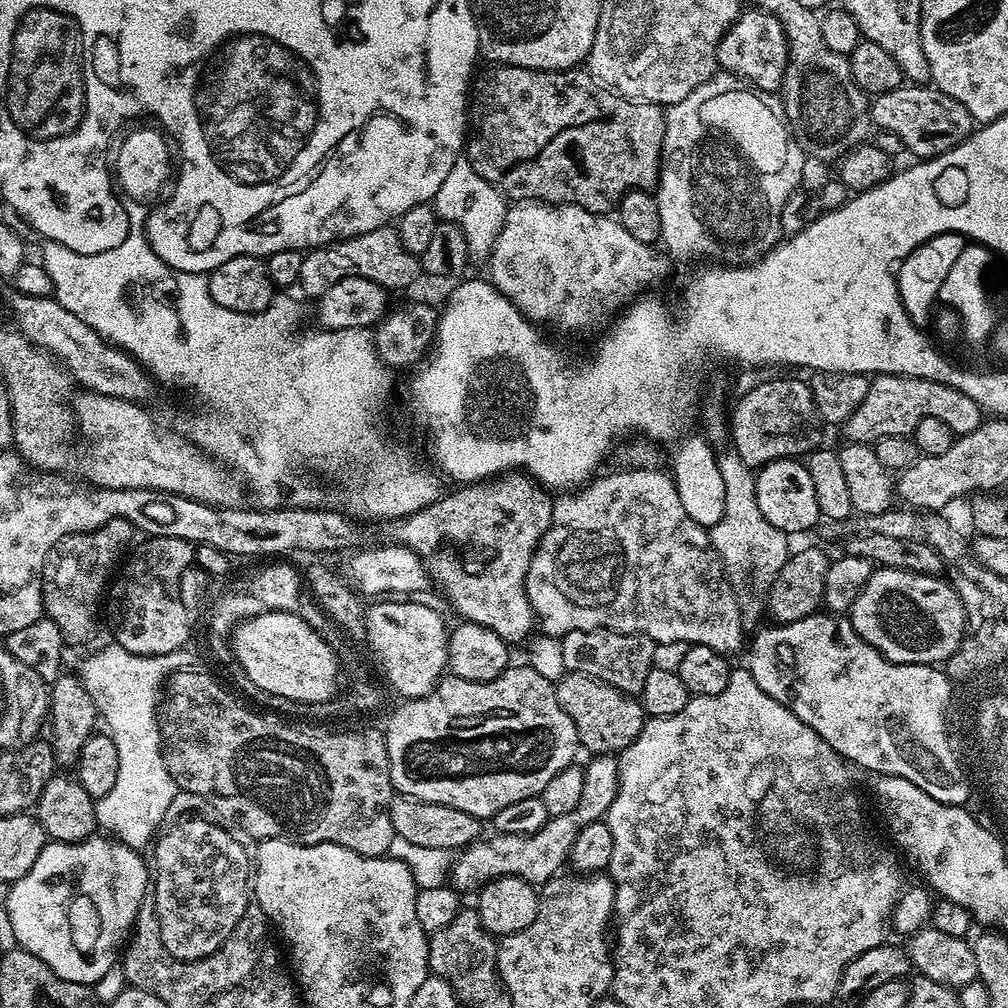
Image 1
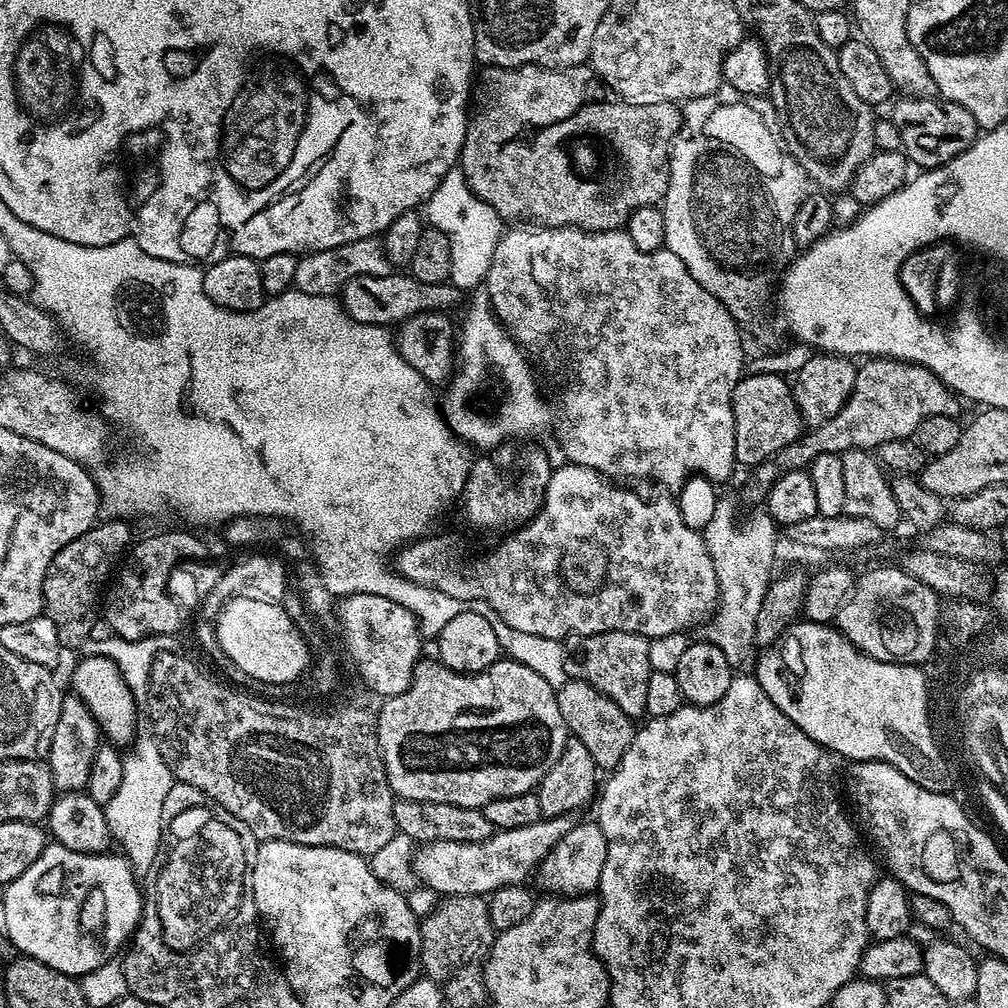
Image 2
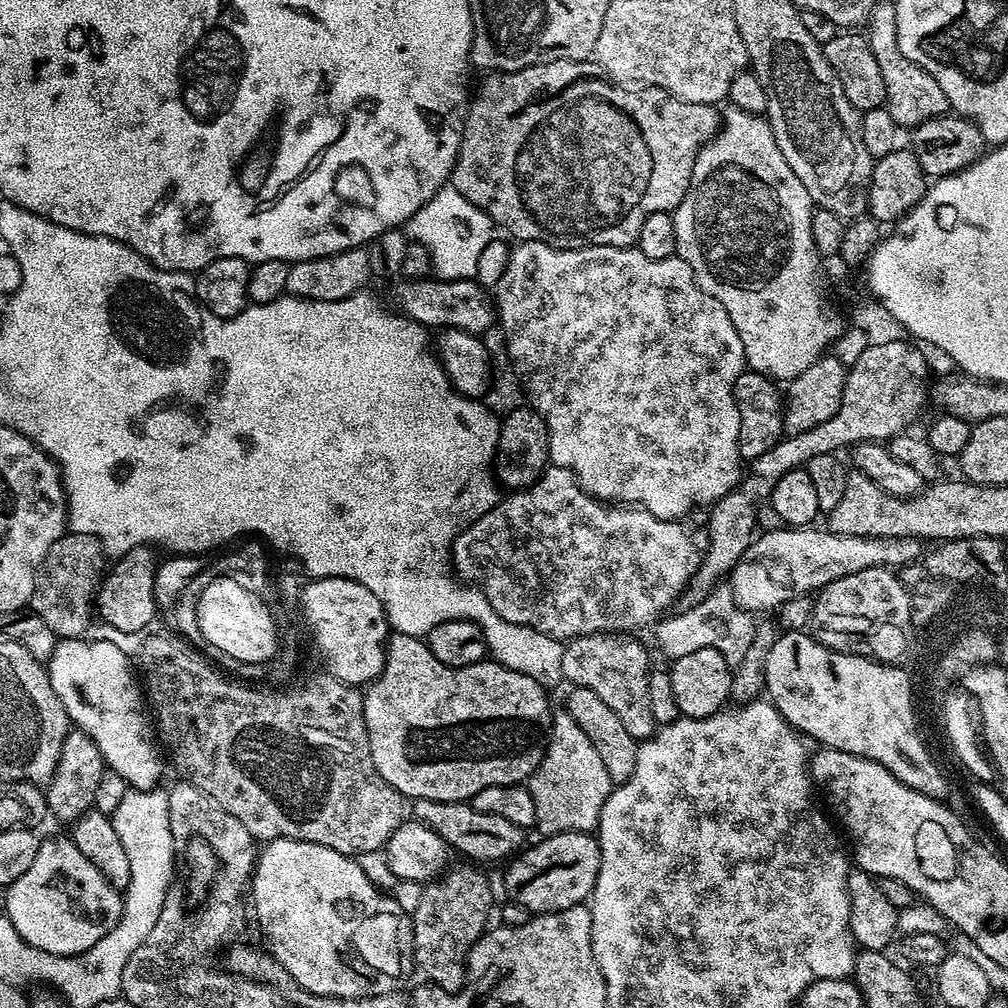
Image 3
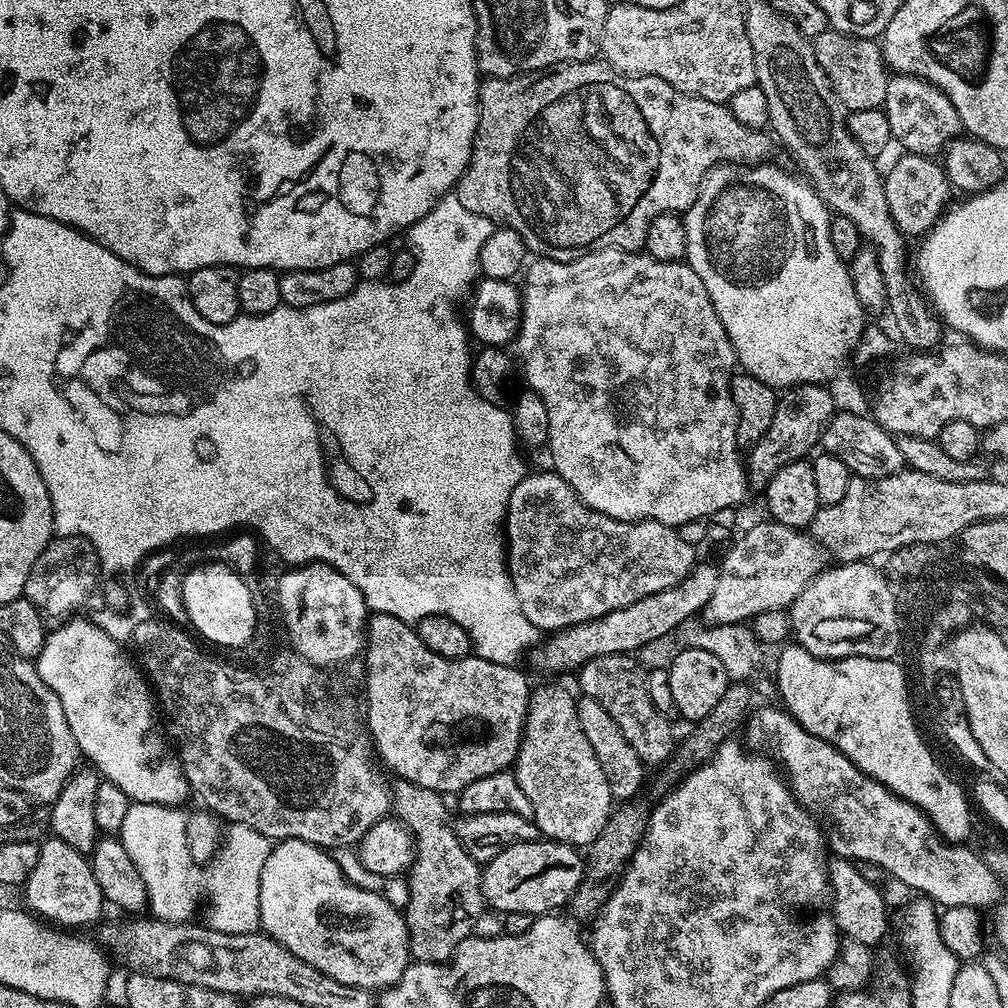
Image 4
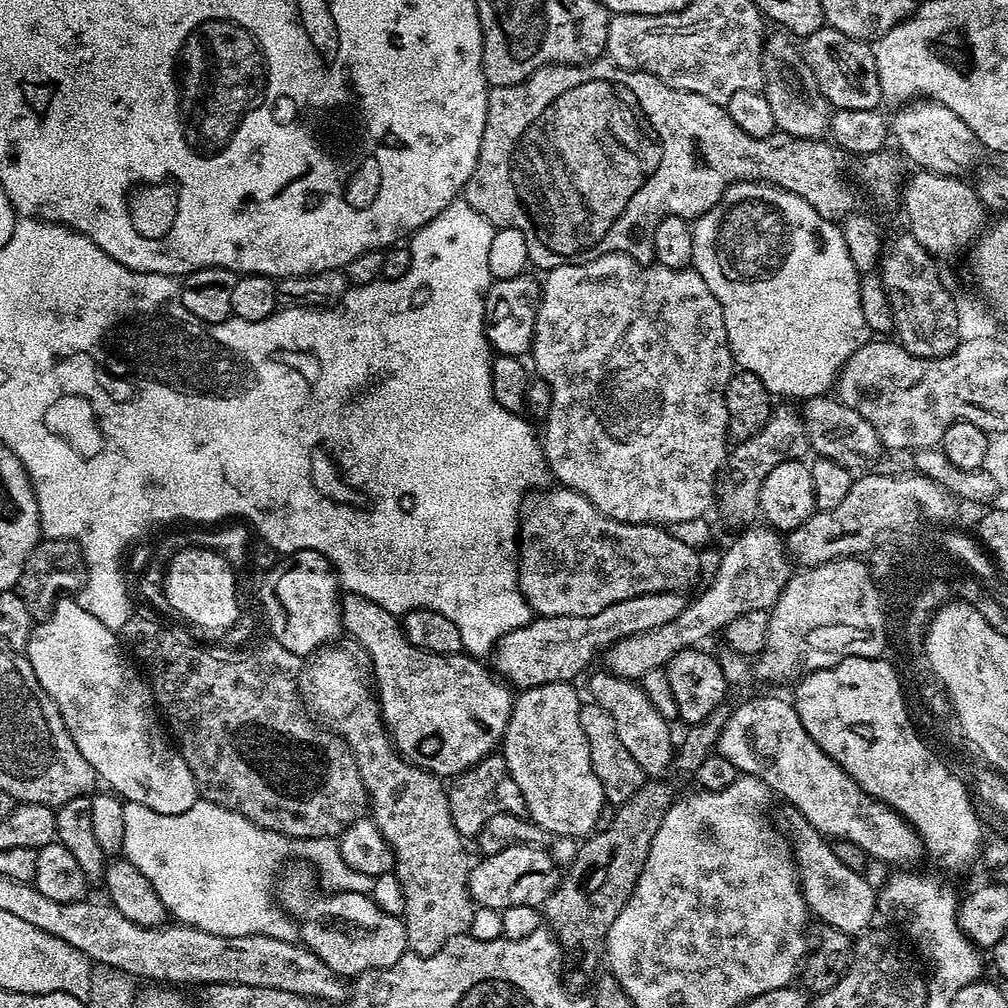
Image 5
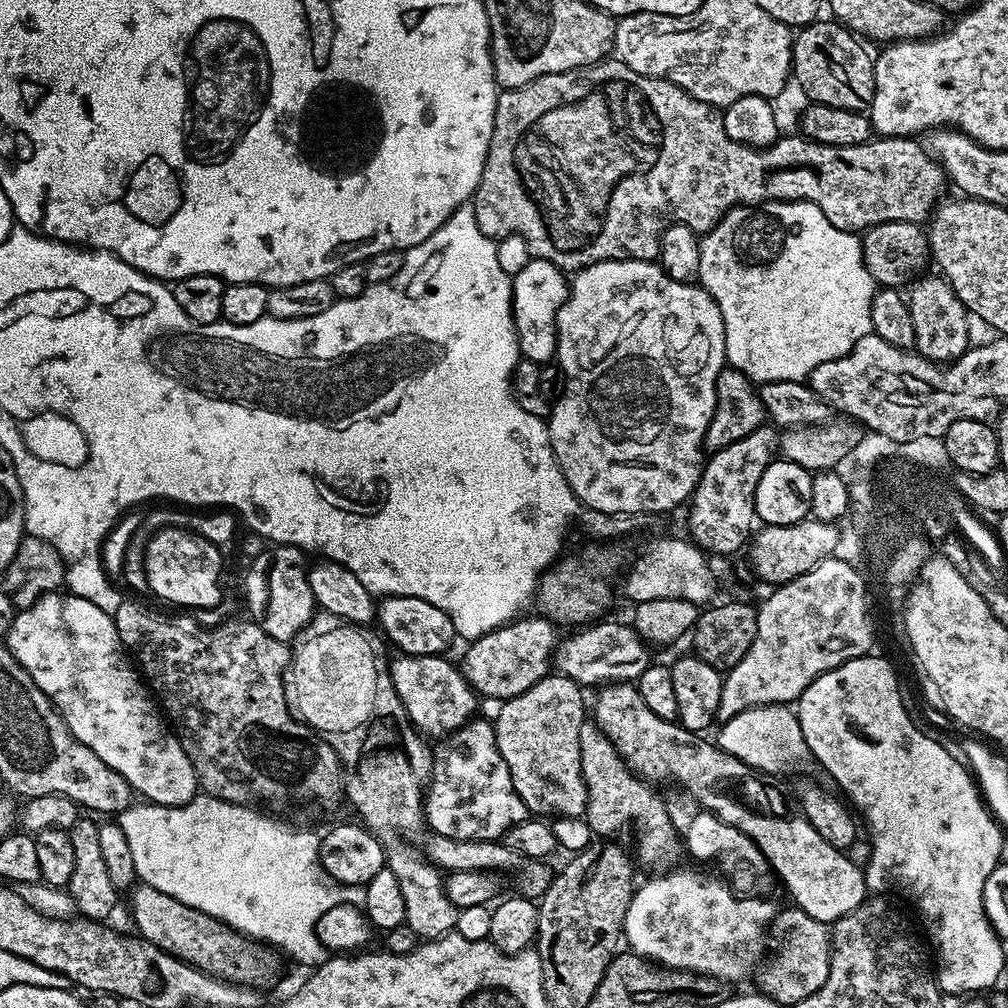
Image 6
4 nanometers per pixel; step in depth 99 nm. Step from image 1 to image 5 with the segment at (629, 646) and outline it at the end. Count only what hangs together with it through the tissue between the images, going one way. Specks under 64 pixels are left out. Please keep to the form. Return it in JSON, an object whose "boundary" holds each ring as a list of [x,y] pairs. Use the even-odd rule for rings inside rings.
{"boundary":[[[607,670],[599,671],[596,673],[593,671],[587,677],[587,680],[589,679],[588,692],[592,695],[589,697],[598,706],[602,706],[602,710],[606,710],[606,714],[610,714],[610,718],[614,718],[614,726],[618,726],[618,738],[622,738],[626,750],[630,750],[634,762],[638,762],[638,766],[642,766],[645,777],[663,777],[664,771],[668,767],[671,769],[674,764],[673,725],[666,718],[662,718],[662,714],[658,714],[658,710],[654,710],[650,698],[646,698],[643,687],[637,681],[616,676]]]}

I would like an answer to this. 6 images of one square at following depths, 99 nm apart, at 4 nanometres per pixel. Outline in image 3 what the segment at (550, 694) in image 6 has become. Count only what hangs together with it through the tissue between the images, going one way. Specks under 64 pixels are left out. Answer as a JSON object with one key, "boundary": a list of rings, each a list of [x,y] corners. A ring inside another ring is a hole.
{"boundary":[[[560,708],[553,713],[552,729],[549,732],[548,749],[542,762],[528,779],[531,797],[534,798],[536,828],[541,835],[556,835],[564,832],[592,832],[599,827],[602,806],[614,787],[612,779],[598,755],[598,750],[570,717],[567,709]]]}

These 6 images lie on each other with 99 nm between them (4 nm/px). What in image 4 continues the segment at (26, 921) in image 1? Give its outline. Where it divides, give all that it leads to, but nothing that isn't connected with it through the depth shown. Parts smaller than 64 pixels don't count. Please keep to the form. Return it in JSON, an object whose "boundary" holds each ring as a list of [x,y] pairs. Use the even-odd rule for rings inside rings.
{"boundary":[[[46,840],[40,844],[38,866],[34,866],[34,874],[30,874],[28,881],[22,885],[22,892],[28,899],[27,907],[37,917],[60,926],[94,923],[106,909],[106,901],[98,886],[98,878],[94,878],[92,873],[89,857],[74,850],[74,846],[66,846],[66,842],[61,840]]]}

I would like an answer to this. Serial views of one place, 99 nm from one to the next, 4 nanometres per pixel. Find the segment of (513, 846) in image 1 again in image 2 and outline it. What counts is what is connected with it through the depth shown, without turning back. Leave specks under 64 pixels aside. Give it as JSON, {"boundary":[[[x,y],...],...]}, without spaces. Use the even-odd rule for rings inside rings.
{"boundary":[[[571,815],[542,818],[514,830],[493,831],[489,840],[482,842],[430,842],[415,849],[412,861],[416,879],[430,886],[430,890],[446,896],[487,897],[494,890],[511,884],[524,884],[533,879],[541,862],[570,834],[574,823]]]}

